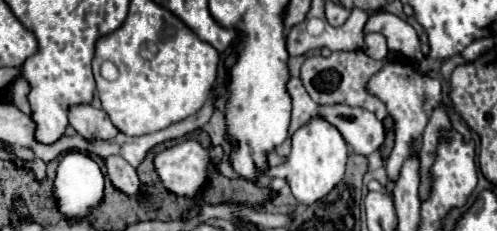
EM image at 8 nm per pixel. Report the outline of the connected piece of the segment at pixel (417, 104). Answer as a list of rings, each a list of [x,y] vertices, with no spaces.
[[[388,62],[378,74],[374,74],[368,82],[368,90],[372,94],[376,94],[388,108],[390,116],[394,118],[394,128],[396,128],[396,144],[394,150],[386,162],[386,172],[388,178],[396,180],[400,166],[404,162],[404,158],[408,158],[412,154],[414,148],[420,148],[420,138],[424,132],[424,126],[432,114],[432,108],[442,104],[442,88],[440,88],[440,80],[438,78],[428,78],[428,76],[420,76],[416,72],[416,64],[396,64],[396,62]]]

